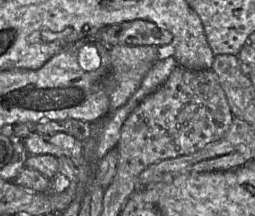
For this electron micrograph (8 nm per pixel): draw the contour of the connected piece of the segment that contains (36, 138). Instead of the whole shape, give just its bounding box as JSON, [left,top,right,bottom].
[22,131,84,160]

